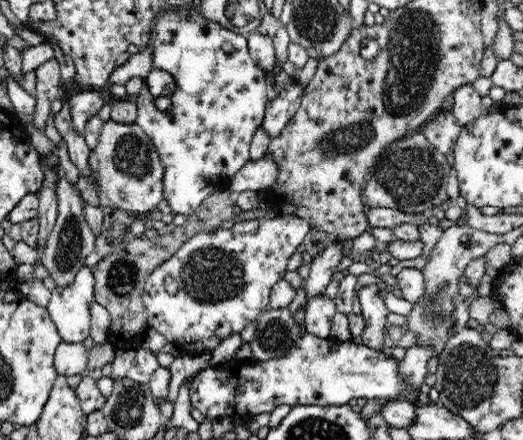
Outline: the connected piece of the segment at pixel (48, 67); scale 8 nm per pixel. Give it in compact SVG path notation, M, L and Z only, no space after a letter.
M56 58L45 61L36 72L36 99L35 111L31 121L32 127L44 134L46 121L50 115L50 106L55 99L60 99L60 66Z

